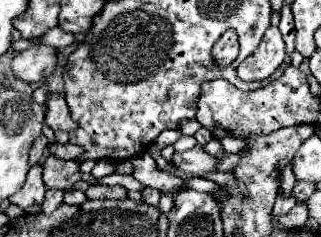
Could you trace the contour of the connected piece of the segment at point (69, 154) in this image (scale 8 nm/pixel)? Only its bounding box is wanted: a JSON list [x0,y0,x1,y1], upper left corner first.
[48,144,84,160]

